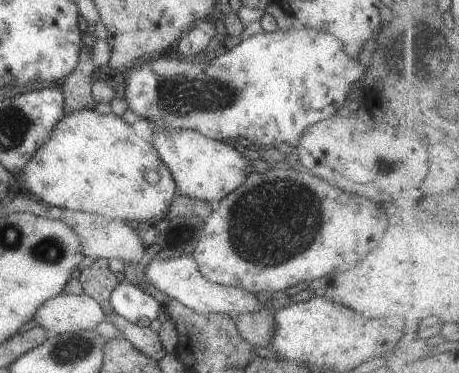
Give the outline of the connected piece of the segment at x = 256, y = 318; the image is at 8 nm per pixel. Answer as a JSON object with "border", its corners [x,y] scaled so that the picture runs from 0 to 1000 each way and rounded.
{"border":[[[569,826],[556,836],[521,836],[508,847],[516,890],[529,917],[549,928],[584,930],[595,874],[593,836]]]}

